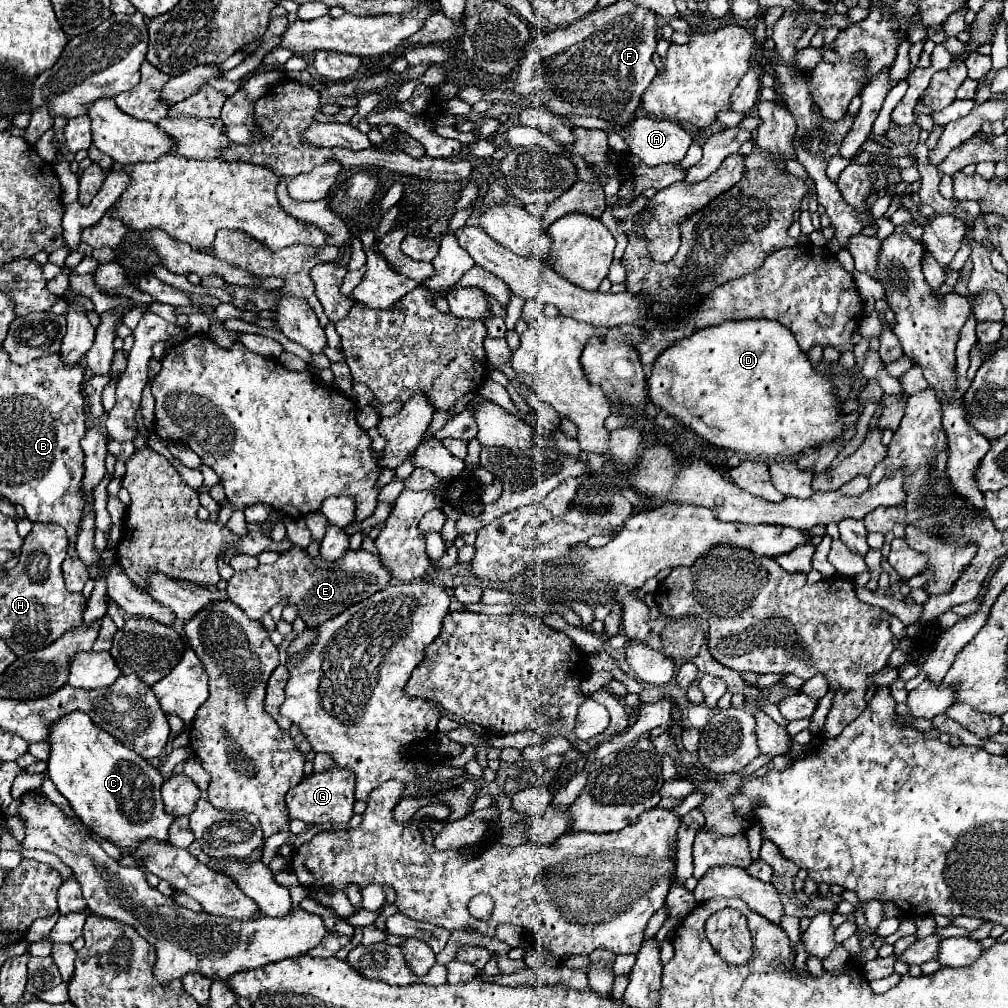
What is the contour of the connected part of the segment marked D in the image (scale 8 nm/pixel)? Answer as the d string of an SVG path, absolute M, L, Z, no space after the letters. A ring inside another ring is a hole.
M726 321L722 325L698 329L694 335L676 341L672 347L662 351L660 357L656 357L652 375L646 379L646 387L654 405L664 399L664 411L668 415L674 415L682 425L704 437L708 443L732 449L742 455L750 455L752 459L760 459L764 463L768 463L768 459L772 457L784 459L808 447L828 443L842 431L840 403L836 401L832 383L810 365L806 353L798 347L790 329L780 325L778 321ZM672 375L680 375L680 381L684 381L684 375L688 375L686 381L692 381L692 385L696 385L678 395L678 405L676 401L672 401L672 397L668 397Z

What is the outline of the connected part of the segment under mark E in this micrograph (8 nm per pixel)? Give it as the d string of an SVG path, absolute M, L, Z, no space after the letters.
M294 545L292 549L280 553L274 565L258 565L256 569L238 571L228 579L226 595L236 603L250 619L260 619L278 601L296 607L298 617L304 619L308 627L318 627L330 617L336 617L356 601L364 601L378 589L390 583L392 577L384 573L380 559L364 549L348 549L338 561L324 561L322 555L312 557L306 549Z

